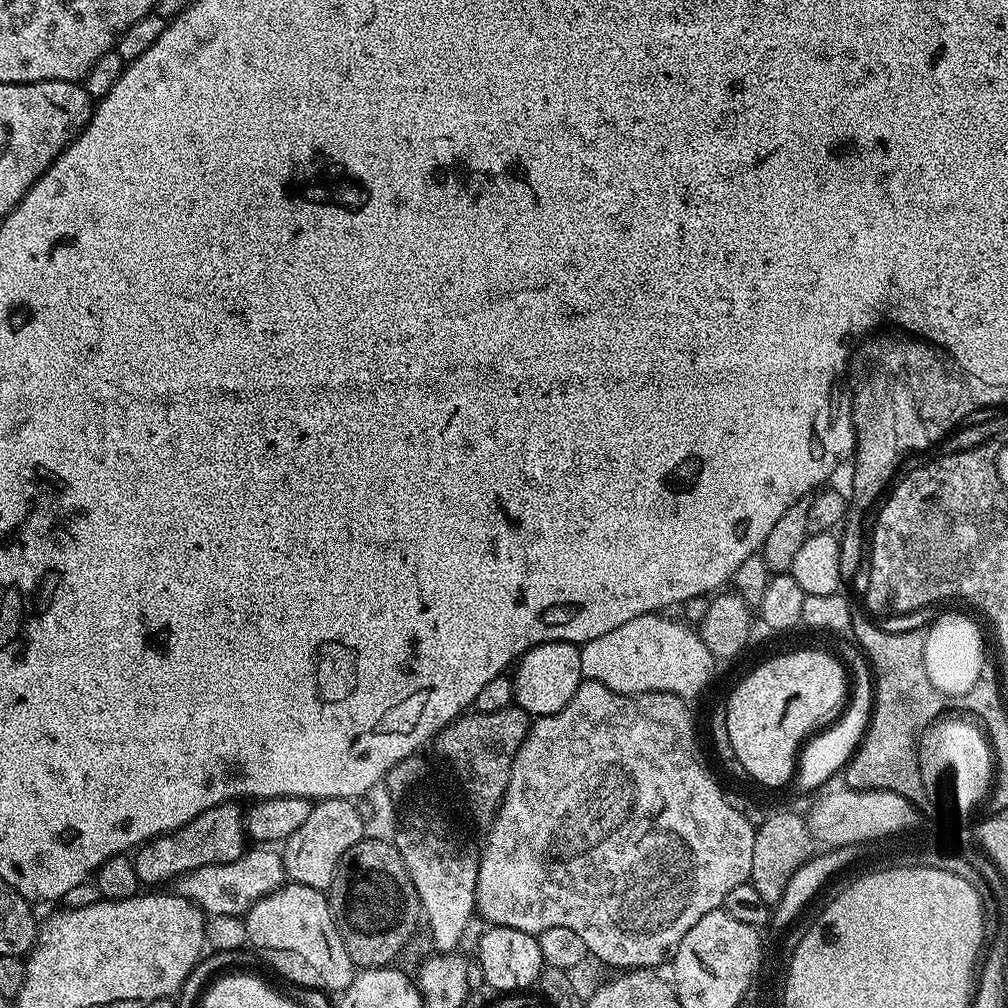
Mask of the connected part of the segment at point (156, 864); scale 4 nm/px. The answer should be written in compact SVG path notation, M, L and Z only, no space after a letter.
M229 802L198 814L176 832L154 836L148 843L139 845L134 852L134 863L141 885L164 886L167 880L175 881L185 872L198 870L198 866L234 862L234 858L238 858L244 851L246 837L242 808L239 803Z

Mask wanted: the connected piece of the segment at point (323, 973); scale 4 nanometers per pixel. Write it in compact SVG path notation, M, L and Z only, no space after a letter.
M285 882L278 890L254 902L254 906L250 906L242 919L248 935L247 943L264 952L265 962L273 964L286 979L293 980L301 989L320 989L327 994L340 994L350 986L354 965L350 954L346 954L346 946L336 929L336 919L332 917L327 895L321 889Z

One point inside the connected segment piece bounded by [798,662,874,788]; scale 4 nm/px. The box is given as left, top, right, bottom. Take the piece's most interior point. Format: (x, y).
(830, 752)

